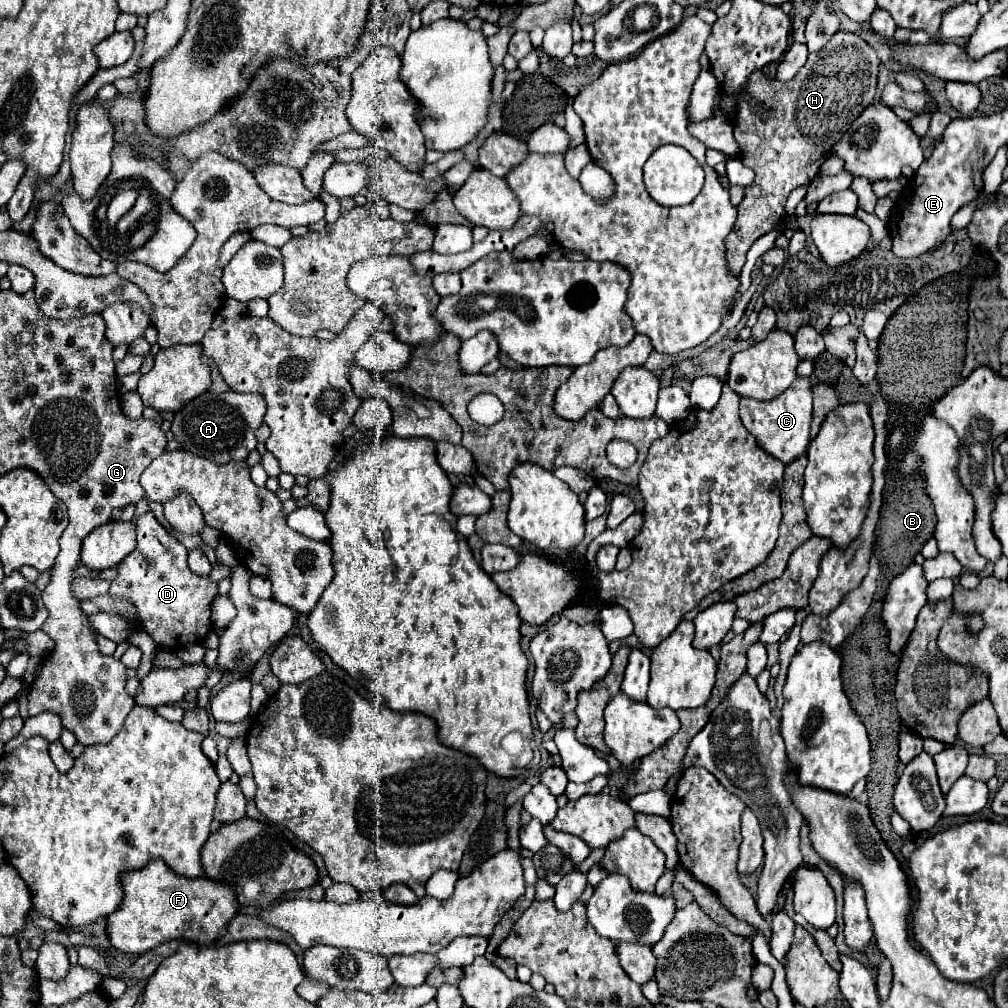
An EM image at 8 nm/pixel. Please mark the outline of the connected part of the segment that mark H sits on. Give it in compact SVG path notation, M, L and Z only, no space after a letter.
M838 32L838 36L834 36L834 40L826 44L826 48L812 52L808 56L808 62L804 64L804 68L790 82L768 80L762 72L754 72L754 76L750 76L750 82L744 94L756 98L762 104L772 104L772 114L770 118L760 120L758 116L754 116L754 112L750 112L748 102L742 100L740 110L736 114L736 122L734 122L734 138L740 144L740 158L744 160L744 165L754 170L756 180L752 186L744 190L744 198L736 206L738 218L734 222L732 232L726 238L726 260L728 260L728 268L732 276L740 274L750 246L760 236L770 232L774 222L786 214L784 204L786 204L788 194L794 188L810 184L814 180L820 166L826 162L826 156L830 156L832 146L844 136L844 132L852 126L852 122L872 104L874 92L876 92L878 66L880 66L880 58L876 50L864 38L860 38L854 32Z

